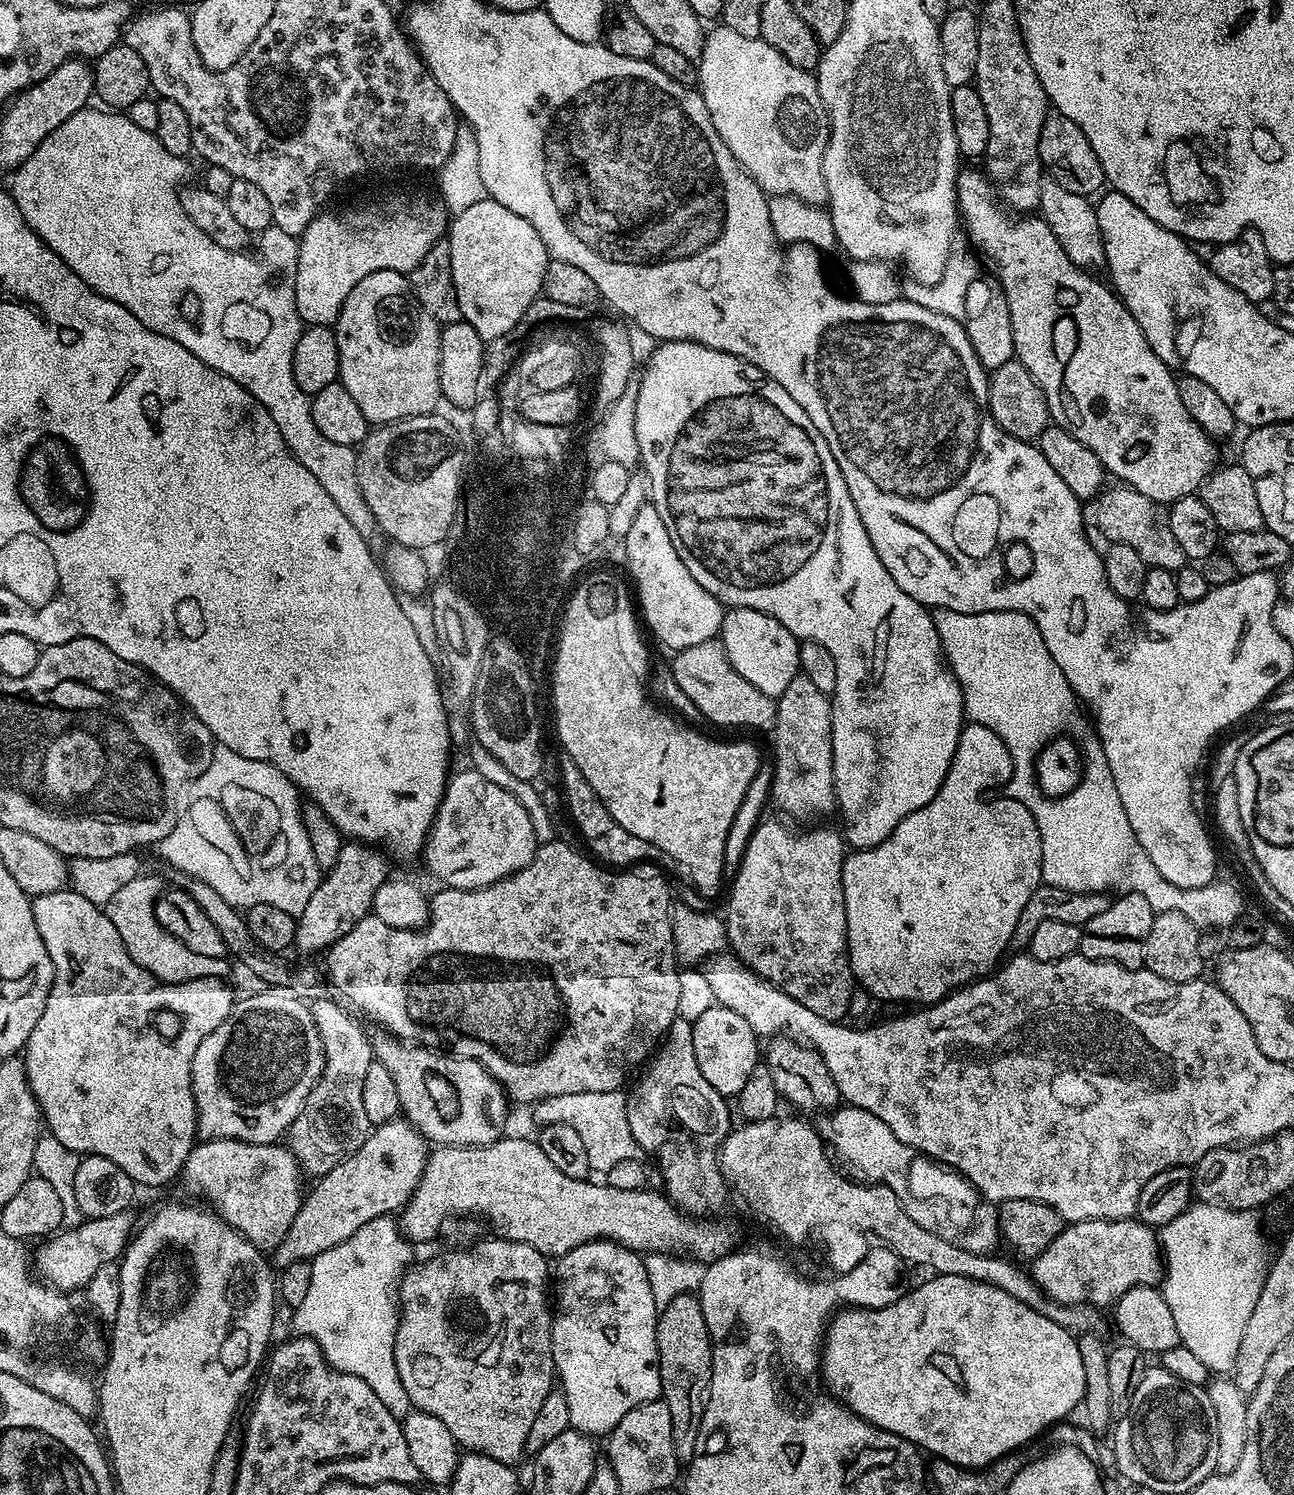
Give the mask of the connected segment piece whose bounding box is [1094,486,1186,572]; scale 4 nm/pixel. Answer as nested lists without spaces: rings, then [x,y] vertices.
[[[1127,486],[1116,487],[1120,488],[1105,487],[1095,501],[1095,527],[1100,528],[1102,534],[1106,534],[1106,538],[1110,538],[1113,544],[1130,546],[1138,550],[1138,554],[1142,554],[1149,568],[1165,568],[1176,572],[1185,567],[1182,546],[1178,546],[1178,541],[1170,531],[1167,511],[1150,498],[1146,498],[1146,494],[1138,494],[1138,490]]]

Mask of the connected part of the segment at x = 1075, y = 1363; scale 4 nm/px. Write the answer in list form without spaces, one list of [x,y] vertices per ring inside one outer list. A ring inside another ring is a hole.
[[[933,1275],[928,1279],[932,1280],[910,1289],[893,1304],[881,1303],[875,1308],[844,1306],[829,1321],[822,1350],[822,1377],[824,1376],[825,1382],[828,1383],[827,1391],[841,1404],[845,1404],[850,1411],[876,1428],[886,1430],[890,1434],[898,1434],[925,1453],[933,1452],[933,1457],[973,1470],[983,1470],[994,1461],[1015,1453],[1020,1450],[1016,1448],[1030,1443],[1035,1436],[1042,1435],[1051,1424],[1066,1419],[1075,1408],[1077,1411],[1081,1407],[1086,1390],[1086,1370],[1082,1366],[1082,1354],[1078,1354],[1078,1342],[1073,1333],[1058,1326],[1058,1322],[1046,1318],[1038,1310],[1018,1302],[1018,1298],[1006,1294],[1006,1290],[998,1290],[998,1286],[990,1286],[986,1282],[961,1276]]]

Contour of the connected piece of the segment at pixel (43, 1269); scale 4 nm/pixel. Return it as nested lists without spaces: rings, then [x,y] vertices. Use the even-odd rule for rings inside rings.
[[[125,1210],[118,1214],[110,1214],[106,1218],[98,1218],[97,1220],[85,1219],[83,1223],[75,1227],[67,1227],[45,1239],[44,1244],[37,1252],[34,1252],[34,1272],[37,1277],[45,1285],[51,1286],[58,1292],[65,1294],[79,1293],[87,1288],[90,1278],[94,1278],[94,1274],[98,1274],[98,1270],[104,1264],[117,1263],[124,1255],[124,1249],[128,1247],[133,1235],[134,1229],[137,1227],[138,1220],[131,1216],[131,1211]]]

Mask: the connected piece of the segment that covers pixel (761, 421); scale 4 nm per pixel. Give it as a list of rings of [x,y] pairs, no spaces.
[[[666,340],[657,348],[660,349],[649,358],[648,369],[645,370],[641,380],[639,377],[636,388],[636,433],[638,434],[642,468],[648,471],[646,484],[650,489],[650,502],[658,510],[658,518],[662,518],[662,522],[666,522],[666,530],[670,530],[670,538],[674,542],[674,550],[678,550],[678,558],[682,558],[682,562],[686,562],[686,570],[690,570],[690,574],[694,574],[694,582],[698,582],[698,586],[702,586],[702,590],[714,594],[714,598],[728,608],[762,610],[766,614],[778,618],[778,622],[782,622],[782,626],[786,626],[786,630],[790,630],[790,634],[794,634],[797,640],[818,642],[818,646],[826,646],[826,650],[830,650],[830,655],[834,657],[834,667],[838,670],[836,691],[831,693],[830,699],[832,701],[832,765],[836,779],[835,803],[838,808],[840,804],[840,812],[844,815],[845,820],[842,835],[845,841],[856,850],[878,846],[892,833],[894,826],[898,826],[898,822],[902,822],[902,818],[906,818],[914,810],[926,806],[926,802],[930,802],[934,798],[934,794],[938,794],[938,786],[942,786],[942,782],[946,778],[948,767],[958,746],[960,729],[966,720],[964,695],[960,693],[960,683],[956,681],[956,676],[951,668],[946,666],[946,657],[940,648],[940,639],[938,630],[932,621],[932,612],[914,598],[910,598],[910,594],[906,594],[906,590],[902,590],[898,586],[898,582],[894,582],[894,578],[890,578],[886,566],[882,566],[882,558],[878,558],[878,554],[870,542],[870,534],[866,534],[866,526],[862,526],[862,518],[858,518],[858,510],[854,510],[854,498],[850,498],[850,490],[846,490],[846,478],[842,478],[842,470],[838,470],[838,462],[834,458],[834,454],[830,454],[830,446],[826,446],[826,438],[822,438],[822,434],[818,434],[818,426],[814,426],[814,422],[810,422],[810,414],[806,414],[806,410],[802,410],[802,406],[798,406],[798,402],[794,402],[794,398],[790,398],[790,394],[786,394],[786,390],[782,386],[778,386],[778,382],[774,382],[765,372],[758,370],[758,366],[754,366],[734,354],[726,354],[722,350],[710,350],[706,346],[695,344],[689,340]]]

